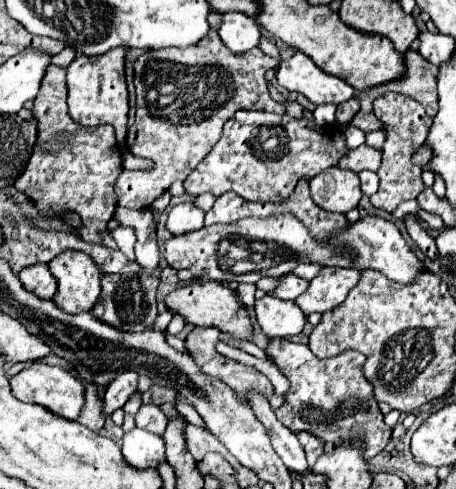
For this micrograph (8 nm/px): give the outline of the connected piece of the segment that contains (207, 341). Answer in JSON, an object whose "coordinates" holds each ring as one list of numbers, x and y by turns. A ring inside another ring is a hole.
{"coordinates":[[195,327,185,345,187,345,187,351,193,355,193,359,197,361,197,365,225,381,229,387,235,389,235,393,239,397,245,397,249,389,257,389,259,393,263,393,265,397,269,397,273,393,273,385,269,383,269,379,265,375,261,375,259,371,255,371,253,367,247,367,247,365,241,365,237,361,231,361,223,355,217,353,215,345,219,341,219,329,213,329,213,327]]}

